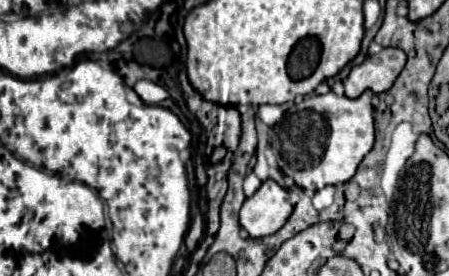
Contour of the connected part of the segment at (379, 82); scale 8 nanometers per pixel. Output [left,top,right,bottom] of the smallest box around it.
[344,47,406,99]

